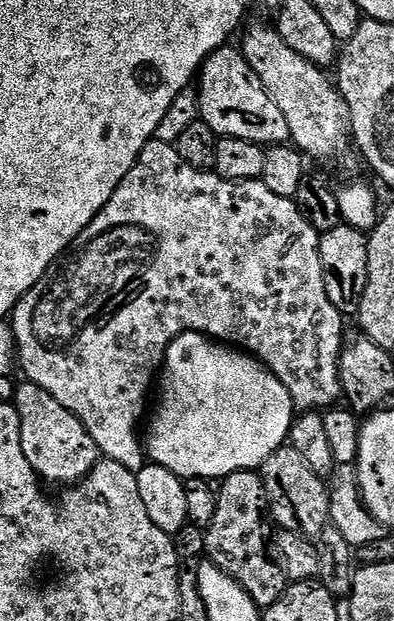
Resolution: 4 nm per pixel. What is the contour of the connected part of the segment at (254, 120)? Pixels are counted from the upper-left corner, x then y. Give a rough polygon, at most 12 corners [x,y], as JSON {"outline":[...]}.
{"outline":[[236,45],[201,65],[200,121],[218,139],[290,141]]}

